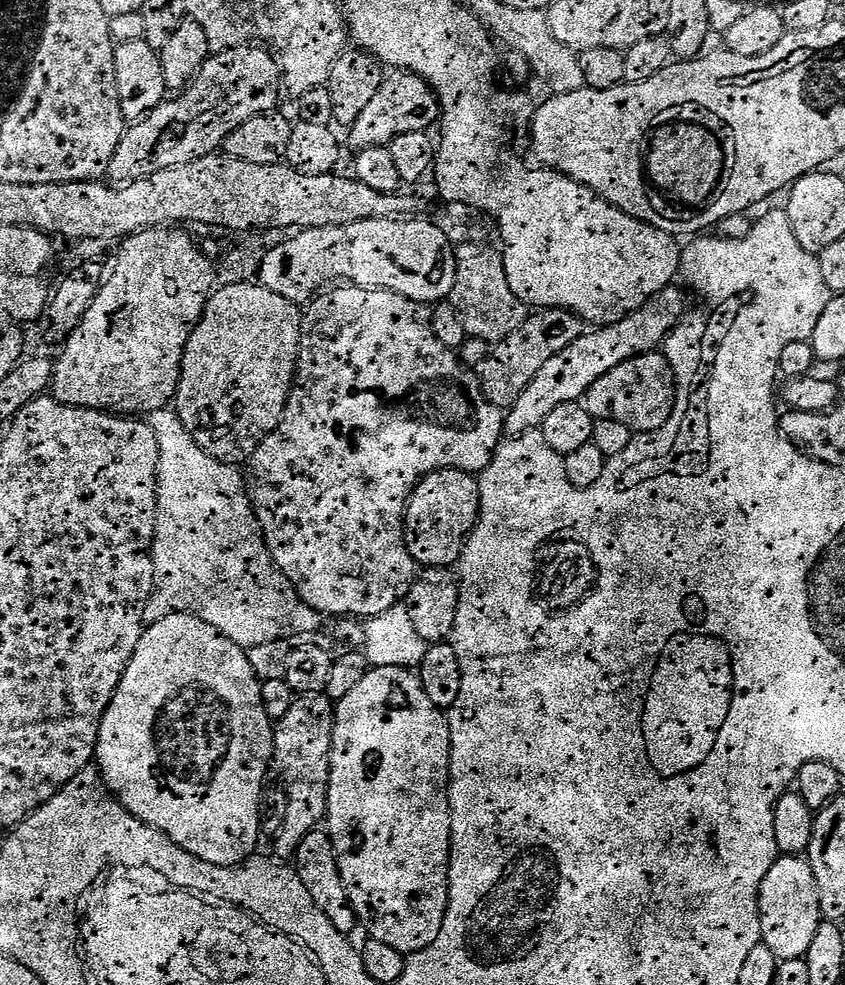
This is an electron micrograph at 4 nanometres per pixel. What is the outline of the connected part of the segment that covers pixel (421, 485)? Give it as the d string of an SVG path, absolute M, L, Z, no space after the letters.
M443 468L416 484L404 511L404 545L421 569L451 569L480 516L480 482L471 472Z

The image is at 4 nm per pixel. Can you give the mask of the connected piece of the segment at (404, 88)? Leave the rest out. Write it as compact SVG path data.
M397 71L389 75L382 82L382 90L374 94L374 98L352 124L348 140L356 150L367 148L387 148L394 142L398 134L411 132L428 132L439 121L441 114L440 101L435 92L429 88L420 76L413 76L411 72Z

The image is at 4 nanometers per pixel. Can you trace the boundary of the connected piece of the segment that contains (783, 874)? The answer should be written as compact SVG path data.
M781 855L770 866L770 874L762 878L760 887L760 939L770 950L774 950L777 960L803 960L810 950L814 934L822 923L818 906L818 888L814 886L814 870L810 870L803 855Z

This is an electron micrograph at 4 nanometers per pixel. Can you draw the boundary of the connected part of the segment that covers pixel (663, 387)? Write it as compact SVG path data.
M660 350L632 357L610 370L610 374L602 374L602 378L590 386L586 397L586 407L593 420L614 419L634 434L657 432L666 426L675 405L676 375Z

